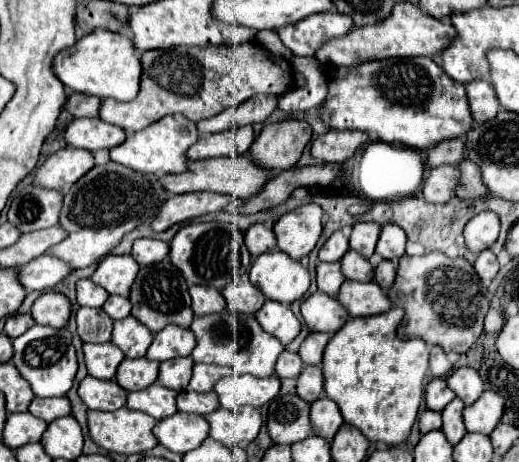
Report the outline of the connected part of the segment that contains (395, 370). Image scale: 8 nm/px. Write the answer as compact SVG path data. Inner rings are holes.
M395 306L377 316L349 318L345 326L329 340L321 364L325 376L325 394L339 406L345 422L355 426L371 442L385 442L389 446L405 442L411 426L417 420L419 404L423 400L423 380L429 364L429 346L423 340L397 338L397 326L401 324L403 316L405 310Z

